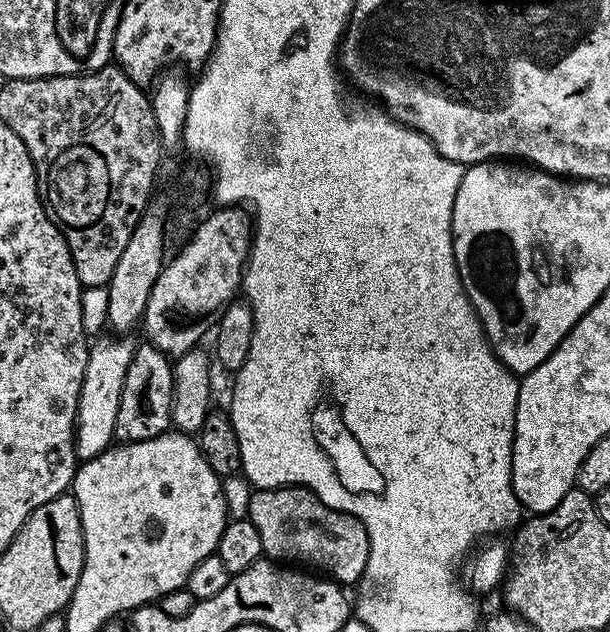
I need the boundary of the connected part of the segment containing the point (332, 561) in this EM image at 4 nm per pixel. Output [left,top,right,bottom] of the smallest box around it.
[249,487,370,584]

